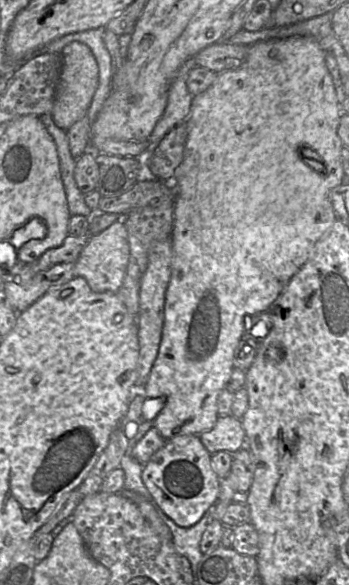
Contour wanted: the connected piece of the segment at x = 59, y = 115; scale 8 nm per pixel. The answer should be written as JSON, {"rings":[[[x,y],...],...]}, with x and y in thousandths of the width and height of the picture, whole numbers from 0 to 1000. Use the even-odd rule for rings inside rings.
{"rings":[[[226,70],[192,75],[172,94],[178,116],[146,198],[160,215],[192,224],[218,207],[249,197],[281,149],[284,116],[261,84]]]}

